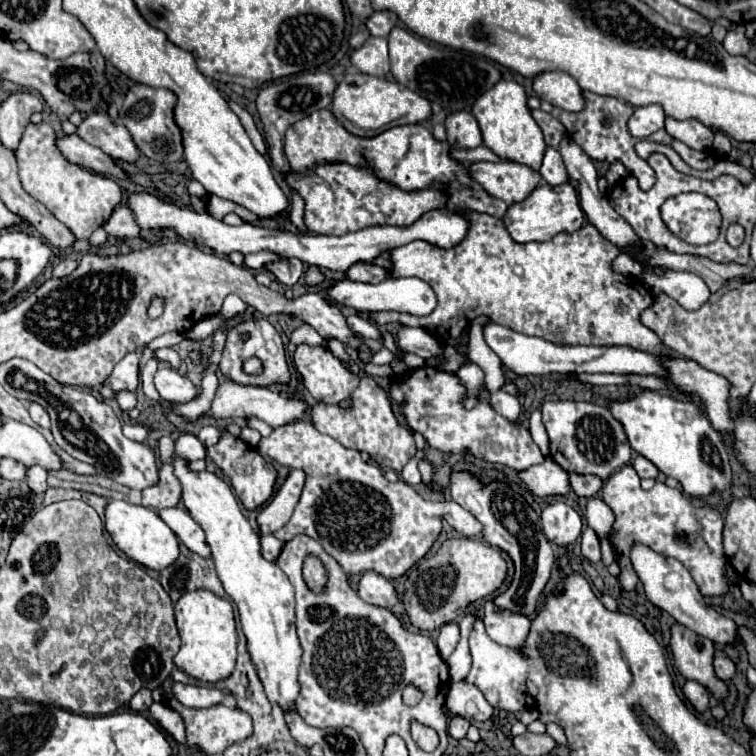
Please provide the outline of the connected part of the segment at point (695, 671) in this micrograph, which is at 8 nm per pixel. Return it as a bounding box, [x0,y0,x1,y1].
[671,622,727,698]

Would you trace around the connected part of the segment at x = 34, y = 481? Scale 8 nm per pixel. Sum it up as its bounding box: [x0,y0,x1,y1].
[31,466,47,494]

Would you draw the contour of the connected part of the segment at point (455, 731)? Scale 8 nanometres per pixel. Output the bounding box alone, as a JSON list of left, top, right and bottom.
[449,716,467,740]

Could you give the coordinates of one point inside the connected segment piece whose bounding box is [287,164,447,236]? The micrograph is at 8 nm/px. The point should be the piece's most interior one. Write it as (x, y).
(338, 199)

